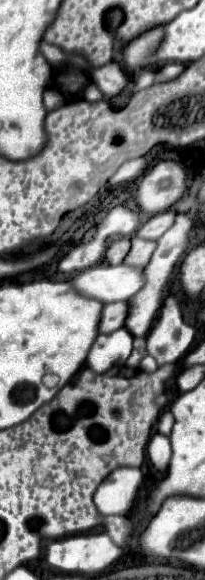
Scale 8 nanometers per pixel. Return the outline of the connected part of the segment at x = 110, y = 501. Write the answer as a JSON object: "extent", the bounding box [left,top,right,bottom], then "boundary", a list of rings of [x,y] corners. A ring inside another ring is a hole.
{"extent":[95,467,143,518],"boundary":[[[132,467],[118,468],[101,482],[95,492],[95,506],[103,516],[121,514],[130,518],[143,488],[139,485],[139,476],[133,474]]]}

